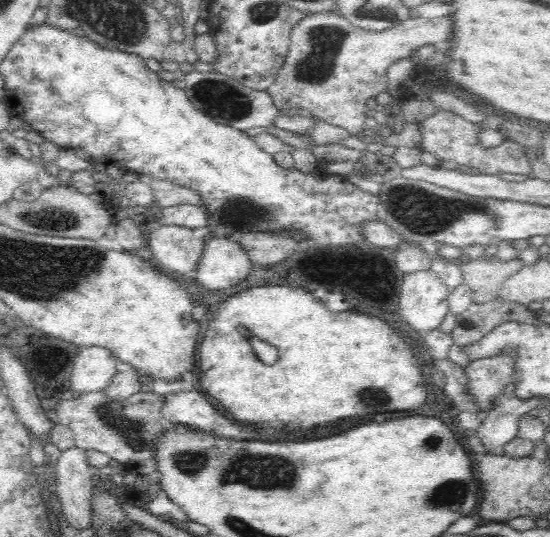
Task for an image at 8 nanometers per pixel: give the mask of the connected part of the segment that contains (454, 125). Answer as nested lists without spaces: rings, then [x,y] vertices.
[[[437,111],[433,116],[426,118],[419,124],[422,141],[421,150],[434,154],[440,161],[455,162],[460,166],[469,166],[472,172],[485,174],[487,176],[528,175],[532,172],[531,161],[526,149],[515,141],[504,141],[501,145],[486,148],[479,144],[479,133],[483,131],[484,125],[471,123],[462,116],[453,112]]]

